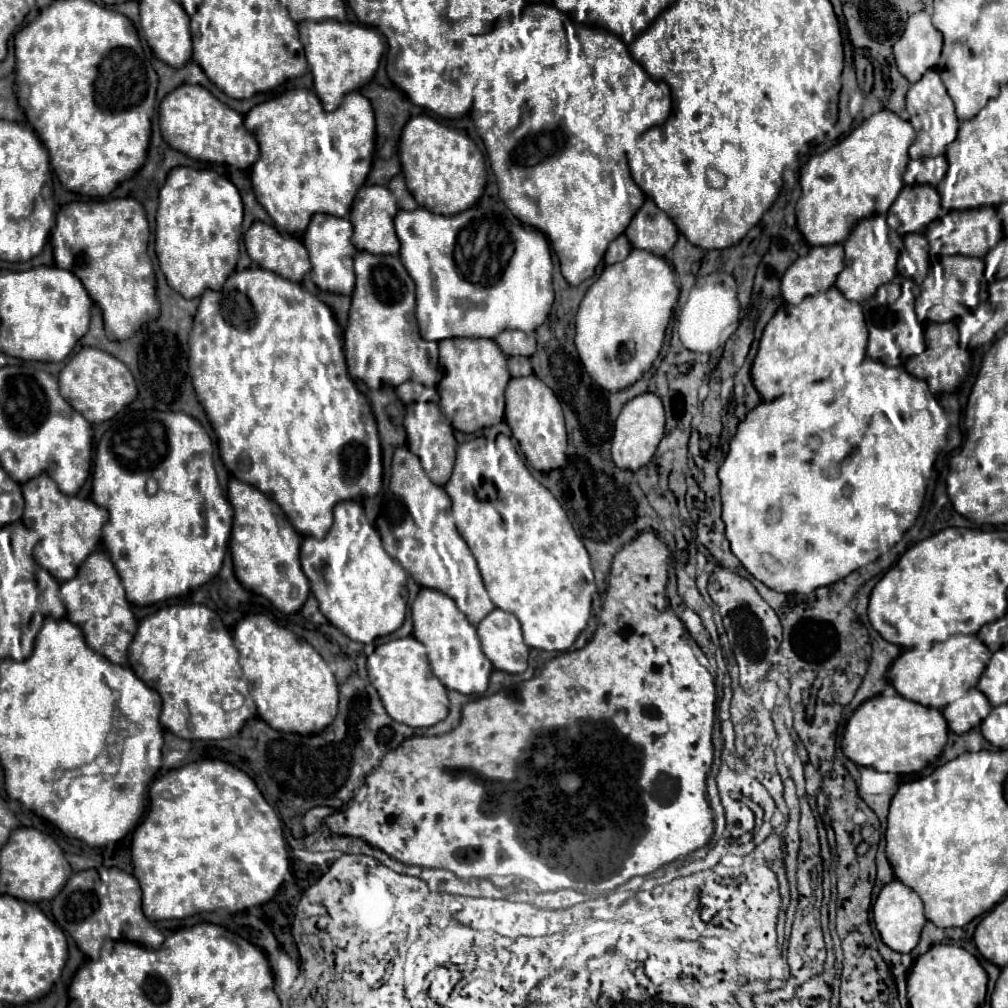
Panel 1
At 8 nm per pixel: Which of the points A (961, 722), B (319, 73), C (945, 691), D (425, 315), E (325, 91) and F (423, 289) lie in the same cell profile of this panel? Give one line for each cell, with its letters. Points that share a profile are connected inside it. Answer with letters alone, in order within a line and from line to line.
A
B E
C
D F

